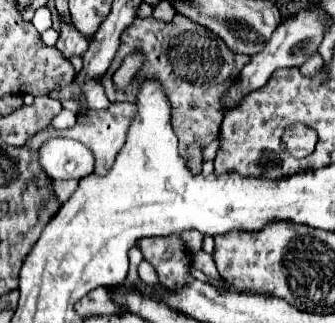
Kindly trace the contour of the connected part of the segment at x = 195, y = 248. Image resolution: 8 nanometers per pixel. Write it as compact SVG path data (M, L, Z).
M185 232L181 234L181 240L187 244L191 252L199 252L203 248L203 234L201 232Z

